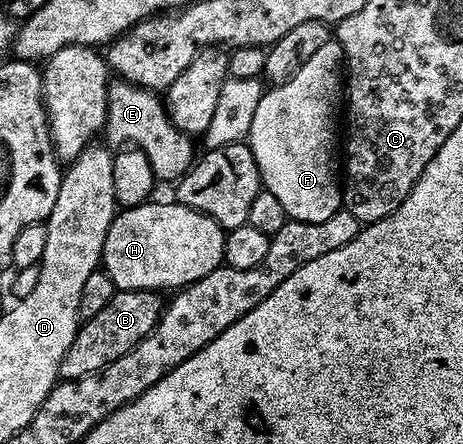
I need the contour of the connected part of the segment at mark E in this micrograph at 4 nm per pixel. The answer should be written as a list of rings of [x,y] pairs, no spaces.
[[[117,79],[108,85],[108,118],[106,121],[106,136],[116,143],[116,146],[140,148],[146,158],[150,158],[150,166],[154,170],[157,181],[175,182],[192,167],[192,144],[187,132],[179,132],[168,119],[166,104],[160,100],[155,91],[138,88],[127,80]]]

